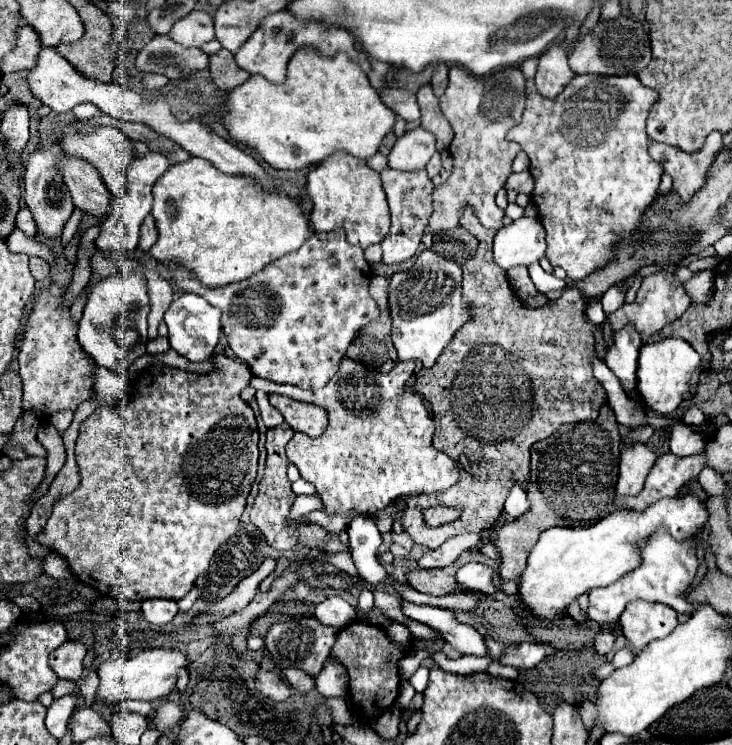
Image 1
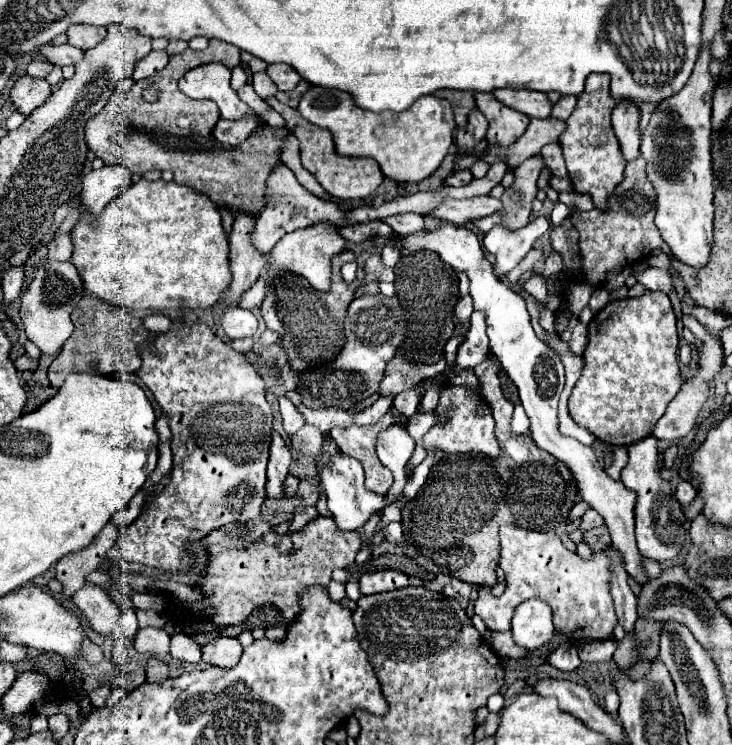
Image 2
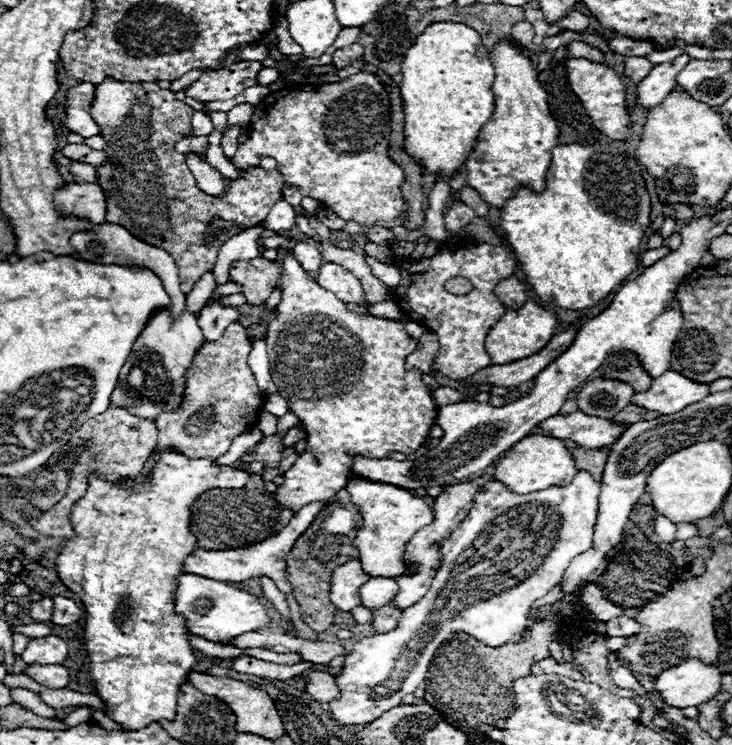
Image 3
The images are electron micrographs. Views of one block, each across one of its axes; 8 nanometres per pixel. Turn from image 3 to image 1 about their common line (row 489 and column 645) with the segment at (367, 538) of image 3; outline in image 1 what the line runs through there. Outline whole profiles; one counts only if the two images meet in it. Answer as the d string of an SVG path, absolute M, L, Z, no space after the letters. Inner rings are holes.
M664 338L654 344L646 344L640 350L638 360L638 388L646 408L658 414L672 414L678 404L694 394L694 382L700 374L700 354L682 338Z

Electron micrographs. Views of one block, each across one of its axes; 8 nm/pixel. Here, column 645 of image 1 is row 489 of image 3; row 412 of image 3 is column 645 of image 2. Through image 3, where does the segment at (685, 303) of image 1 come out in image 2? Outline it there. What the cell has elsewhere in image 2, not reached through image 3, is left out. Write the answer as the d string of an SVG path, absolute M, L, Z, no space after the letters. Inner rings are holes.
M646 292L640 298L612 300L604 310L594 314L588 328L590 336L584 350L584 370L568 400L570 416L598 440L614 446L628 446L652 434L656 422L664 416L668 402L684 384L678 366L676 316L670 298L664 292Z

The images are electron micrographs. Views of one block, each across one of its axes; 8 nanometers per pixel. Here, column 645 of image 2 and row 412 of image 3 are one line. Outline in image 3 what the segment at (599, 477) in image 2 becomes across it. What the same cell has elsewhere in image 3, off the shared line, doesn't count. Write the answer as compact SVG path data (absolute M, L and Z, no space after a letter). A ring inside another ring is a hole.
M580 410L572 414L554 414L552 418L540 422L538 428L560 440L574 440L584 448L602 448L614 444L624 434L622 426L604 418L588 416Z

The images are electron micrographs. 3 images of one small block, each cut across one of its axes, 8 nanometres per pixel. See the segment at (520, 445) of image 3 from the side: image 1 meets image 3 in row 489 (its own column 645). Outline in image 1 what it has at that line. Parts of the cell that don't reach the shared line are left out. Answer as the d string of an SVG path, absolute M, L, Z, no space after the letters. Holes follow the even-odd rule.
M678 494L672 498L662 498L654 504L650 504L646 510L616 510L596 522L590 528L548 528L540 534L536 546L532 548L528 556L528 568L524 570L524 576L520 576L520 598L526 608L530 608L540 618L558 618L562 612L566 612L566 606L578 598L580 594L588 592L596 586L608 586L626 576L628 572L636 570L640 566L640 546L650 540L654 532L660 528L668 530L670 536L678 542L686 542L688 538L696 536L710 520L710 512L704 500L700 500L696 494Z

